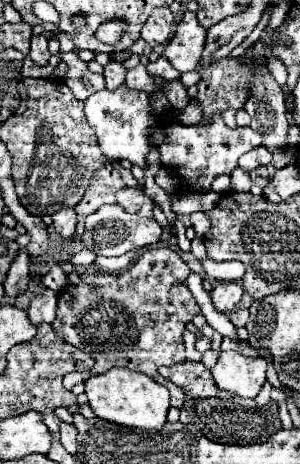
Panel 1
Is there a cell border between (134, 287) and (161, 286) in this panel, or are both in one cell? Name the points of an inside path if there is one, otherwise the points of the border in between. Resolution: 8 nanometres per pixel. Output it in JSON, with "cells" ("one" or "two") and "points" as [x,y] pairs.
{"cells":"one","points":[[147,287]]}

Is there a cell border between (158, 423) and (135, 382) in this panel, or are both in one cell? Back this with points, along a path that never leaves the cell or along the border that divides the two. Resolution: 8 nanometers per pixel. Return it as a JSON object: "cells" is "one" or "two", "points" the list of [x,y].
{"cells":"one","points":[[130,395]]}

